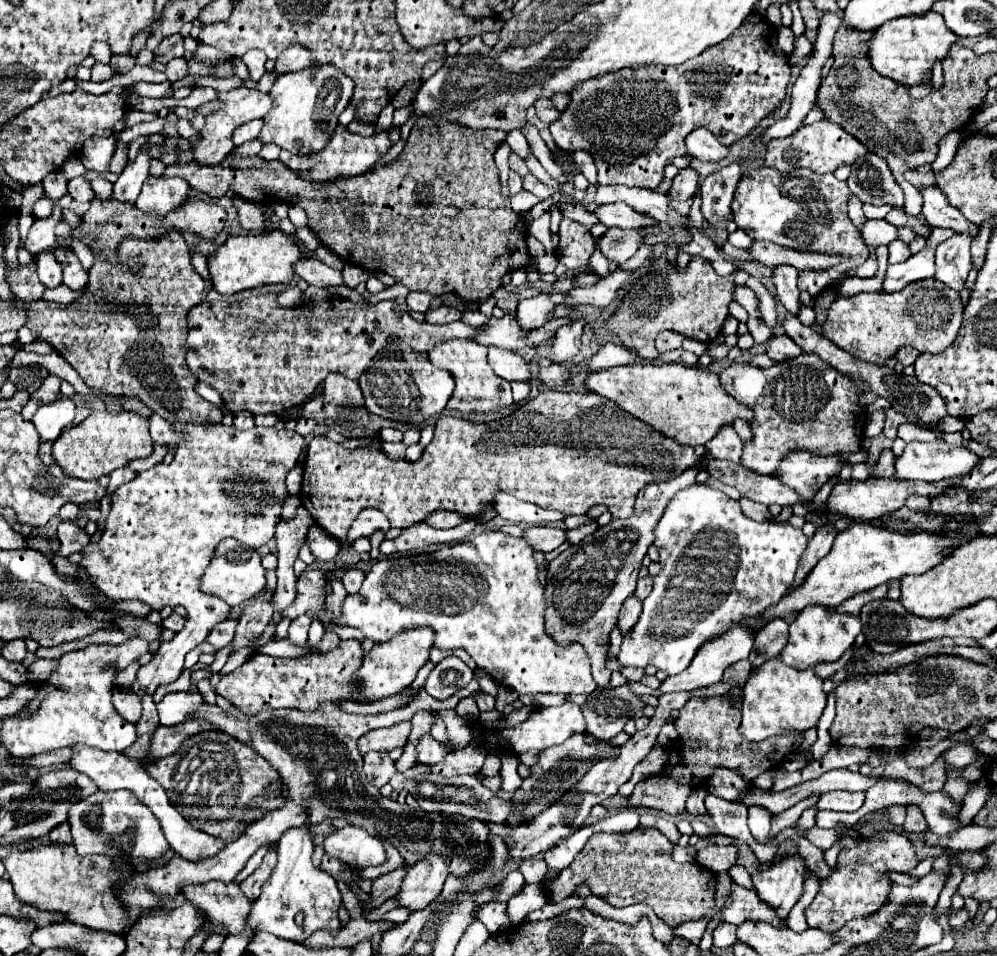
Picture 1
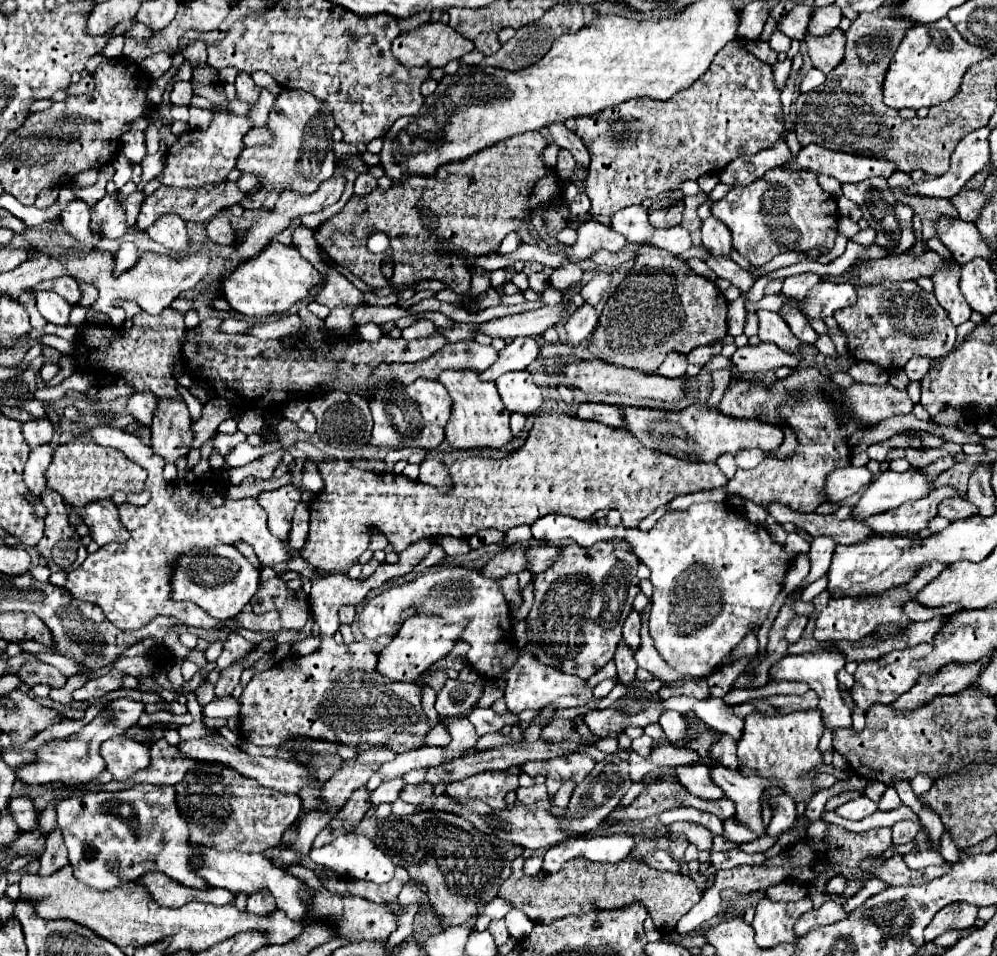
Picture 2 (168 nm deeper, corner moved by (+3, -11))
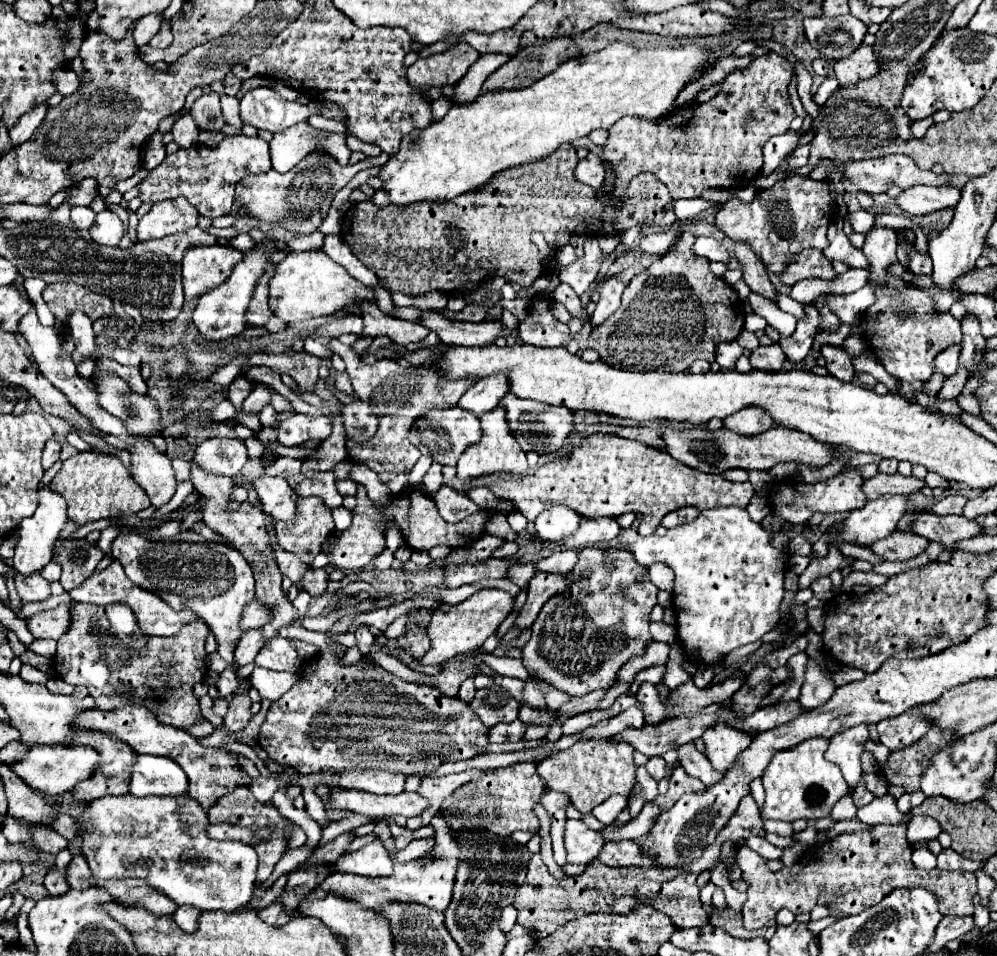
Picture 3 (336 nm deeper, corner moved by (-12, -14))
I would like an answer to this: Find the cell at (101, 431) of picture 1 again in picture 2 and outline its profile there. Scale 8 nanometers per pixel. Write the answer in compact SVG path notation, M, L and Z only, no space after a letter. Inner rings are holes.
M75 439L67 445L59 445L53 453L53 461L47 469L47 487L63 497L67 505L85 507L89 503L111 499L115 491L125 495L141 493L143 483L147 479L145 469L127 459L121 451L111 447L101 447L91 439Z

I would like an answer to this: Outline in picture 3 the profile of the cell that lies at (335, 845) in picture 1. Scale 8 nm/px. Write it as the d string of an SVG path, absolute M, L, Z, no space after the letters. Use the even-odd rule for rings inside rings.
M374 840L356 852L344 852L334 862L336 870L360 876L390 876L394 860L386 852L382 840Z

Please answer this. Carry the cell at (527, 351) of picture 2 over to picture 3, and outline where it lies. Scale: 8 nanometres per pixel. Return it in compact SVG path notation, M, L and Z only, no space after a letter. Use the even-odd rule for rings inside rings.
M498 372L498 376L486 376L484 380L478 380L458 402L458 406L472 410L476 416L482 416L484 412L492 410L500 398L508 394L508 376L504 372Z

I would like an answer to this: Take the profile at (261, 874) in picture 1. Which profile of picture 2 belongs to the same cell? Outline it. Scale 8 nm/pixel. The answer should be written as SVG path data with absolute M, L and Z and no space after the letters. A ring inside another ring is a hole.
M261 891L261 893L255 893L253 897L249 897L247 901L247 911L249 913L255 913L255 915L267 915L275 909L275 901L273 901L273 895Z

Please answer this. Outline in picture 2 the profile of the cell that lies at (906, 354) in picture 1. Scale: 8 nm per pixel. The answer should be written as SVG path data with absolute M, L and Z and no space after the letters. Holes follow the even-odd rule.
M913 357L907 365L905 365L905 373L909 375L911 381L919 381L931 367L931 359L927 357Z

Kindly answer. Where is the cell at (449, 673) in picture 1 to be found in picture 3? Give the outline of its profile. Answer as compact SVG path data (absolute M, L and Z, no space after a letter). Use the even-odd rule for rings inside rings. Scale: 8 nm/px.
M480 688L468 708L476 712L476 716L484 724L498 724L498 722L512 722L518 718L520 702L514 700L504 688Z

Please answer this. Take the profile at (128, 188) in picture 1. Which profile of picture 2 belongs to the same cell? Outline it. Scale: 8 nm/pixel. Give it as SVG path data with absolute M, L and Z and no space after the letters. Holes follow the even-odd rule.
M117 193L105 195L93 209L91 209L91 229L101 233L107 239L119 239L127 231L125 213L115 201Z

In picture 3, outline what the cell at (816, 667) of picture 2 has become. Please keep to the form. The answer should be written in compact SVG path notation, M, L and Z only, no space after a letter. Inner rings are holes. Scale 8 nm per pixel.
M852 726L852 728L842 728L836 736L832 736L830 746L826 750L826 758L836 762L842 768L842 774L850 788L856 786L862 768L860 768L860 754L864 752L862 744L868 740L868 726Z

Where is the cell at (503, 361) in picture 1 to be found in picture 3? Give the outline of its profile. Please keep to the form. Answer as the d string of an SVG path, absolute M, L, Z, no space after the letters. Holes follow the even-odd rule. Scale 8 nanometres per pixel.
M506 394L502 404L508 412L510 430L520 440L520 446L522 446L524 452L528 452L528 450L536 450L538 454L556 452L562 446L564 438L574 432L574 426L572 426L574 420L570 416L570 410L564 408L564 406L540 404L536 400L520 400L518 396L512 396L512 394Z

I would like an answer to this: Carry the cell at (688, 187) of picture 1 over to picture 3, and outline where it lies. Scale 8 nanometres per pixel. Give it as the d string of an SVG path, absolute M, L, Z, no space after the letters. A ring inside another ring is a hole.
M682 232L680 240L676 240L670 252L654 260L652 266L648 266L644 272L636 274L630 280L622 294L620 308L600 328L592 330L588 344L600 354L606 364L620 370L636 372L684 372L698 358L714 362L716 346L720 342L738 338L744 328L744 304L732 286L728 286L722 278L716 278L710 272L710 262L692 252L692 244L694 234Z

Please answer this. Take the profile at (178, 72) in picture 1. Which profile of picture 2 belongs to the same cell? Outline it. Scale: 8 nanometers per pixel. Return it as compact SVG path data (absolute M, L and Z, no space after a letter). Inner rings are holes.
M177 81L173 91L171 91L171 103L173 105L191 105L191 99L193 99L193 87L189 81Z

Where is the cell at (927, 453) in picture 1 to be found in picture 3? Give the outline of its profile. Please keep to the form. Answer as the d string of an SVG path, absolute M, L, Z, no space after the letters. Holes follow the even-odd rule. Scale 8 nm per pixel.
M880 496L878 500L866 502L864 508L852 510L844 518L844 528L830 536L830 542L858 542L858 544L872 544L884 536L888 536L900 516L908 510L910 496Z

